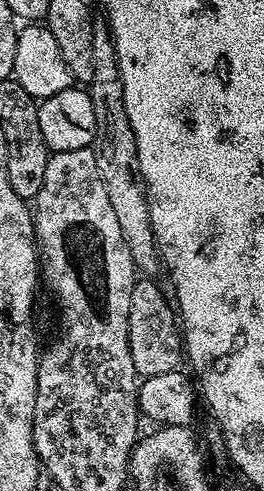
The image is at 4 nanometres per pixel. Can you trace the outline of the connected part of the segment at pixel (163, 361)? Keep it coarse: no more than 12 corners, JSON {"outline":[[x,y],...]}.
{"outline":[[140,277],[127,335],[136,375],[170,374],[184,348],[162,288]]}

